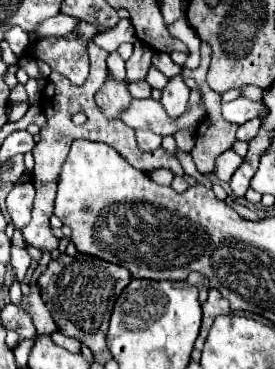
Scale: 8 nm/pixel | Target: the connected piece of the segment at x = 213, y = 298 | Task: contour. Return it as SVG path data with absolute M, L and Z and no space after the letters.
M210 289L208 291L208 301L202 305L202 329L200 329L200 335L196 339L196 349L202 351L204 347L204 341L208 337L208 331L212 327L212 321L218 317L218 315L230 315L232 309L230 309L230 303L216 291L216 289Z

